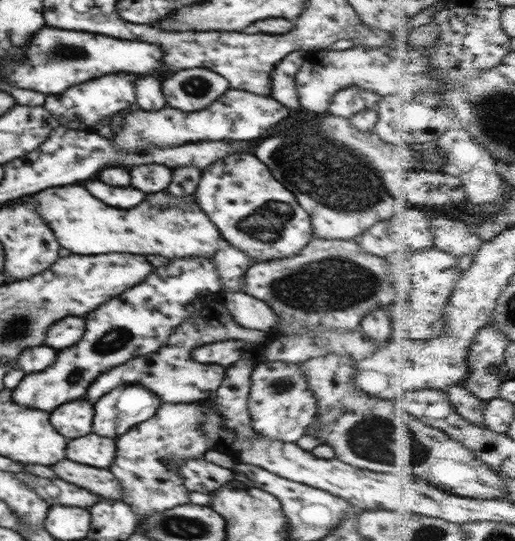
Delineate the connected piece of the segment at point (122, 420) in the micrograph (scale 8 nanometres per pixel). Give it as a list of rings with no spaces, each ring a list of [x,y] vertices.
[[[141,385],[115,387],[95,403],[93,433],[103,437],[119,437],[131,427],[153,417],[159,403],[159,397]]]

